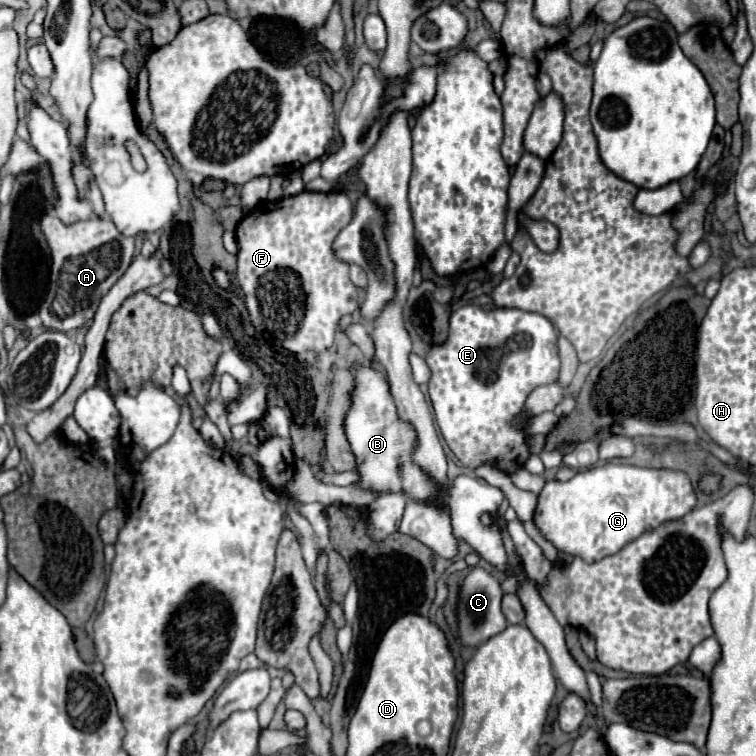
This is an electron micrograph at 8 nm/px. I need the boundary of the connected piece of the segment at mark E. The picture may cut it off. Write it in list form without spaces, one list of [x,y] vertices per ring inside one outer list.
[[[464,305],[452,313],[450,335],[442,345],[428,347],[426,363],[432,371],[432,377],[428,381],[428,393],[436,413],[438,427],[448,447],[462,461],[462,465],[470,469],[490,465],[508,475],[524,467],[526,459],[530,457],[526,433],[528,417],[524,413],[524,403],[536,387],[554,383],[558,379],[560,357],[556,339],[558,333],[554,325],[540,313],[500,307],[484,311],[482,307],[476,305]]]

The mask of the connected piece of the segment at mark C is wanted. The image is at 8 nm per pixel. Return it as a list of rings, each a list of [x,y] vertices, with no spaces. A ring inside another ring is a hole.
[[[474,567],[466,577],[464,585],[458,589],[458,603],[456,603],[456,615],[458,615],[458,639],[462,645],[478,647],[482,641],[490,639],[492,635],[504,631],[508,627],[506,617],[500,611],[502,603],[502,589],[500,581],[486,569]]]

